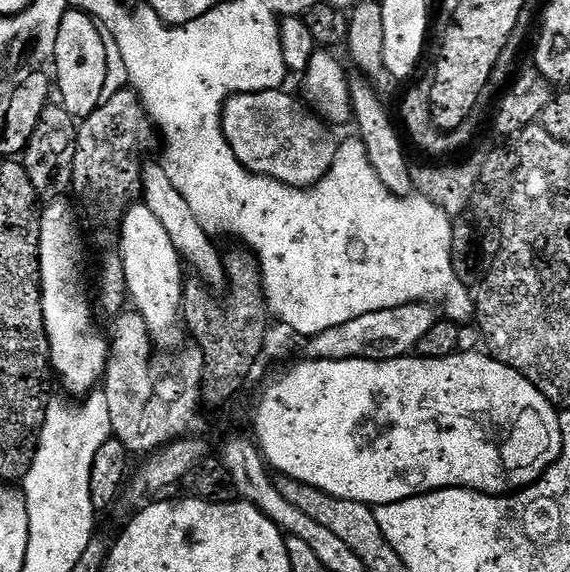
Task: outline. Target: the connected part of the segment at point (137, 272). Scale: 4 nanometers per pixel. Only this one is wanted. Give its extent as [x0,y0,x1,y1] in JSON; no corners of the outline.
[120,203,184,347]

